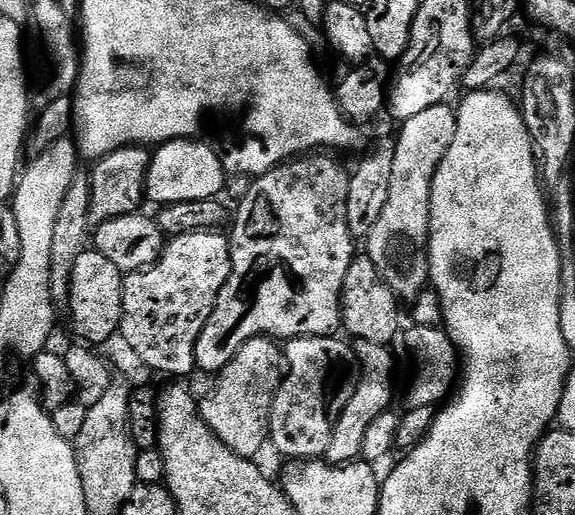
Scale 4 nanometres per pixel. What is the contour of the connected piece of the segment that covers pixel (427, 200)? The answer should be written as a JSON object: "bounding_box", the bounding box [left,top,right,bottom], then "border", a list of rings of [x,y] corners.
{"bounding_box":[367,103,457,303],"border":[[[446,103],[427,107],[420,115],[400,122],[401,135],[395,139],[395,159],[391,165],[391,191],[387,195],[387,207],[383,216],[367,238],[367,255],[379,267],[381,278],[393,289],[393,294],[405,303],[413,303],[430,284],[429,279],[429,228],[431,227],[431,191],[433,180],[439,171],[439,163],[447,155],[451,143],[455,143],[457,109]]]}

